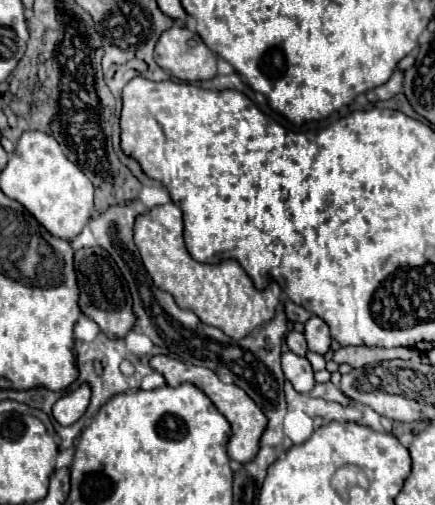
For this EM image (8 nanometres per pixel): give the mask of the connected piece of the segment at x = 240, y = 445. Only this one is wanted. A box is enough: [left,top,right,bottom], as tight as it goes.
[149,356,267,464]

